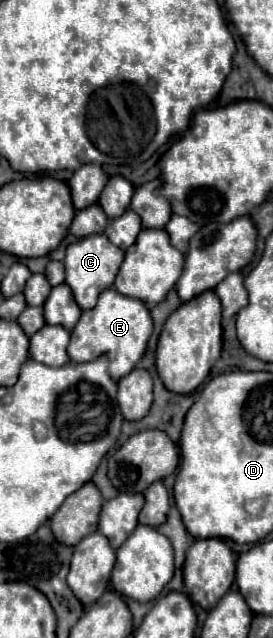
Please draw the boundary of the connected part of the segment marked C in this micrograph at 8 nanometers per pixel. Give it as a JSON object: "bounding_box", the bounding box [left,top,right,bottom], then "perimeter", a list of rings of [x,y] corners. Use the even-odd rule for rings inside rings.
{"bounding_box":[63,234,123,310],"perimeter":[[[91,234],[87,238],[81,238],[67,246],[67,256],[63,260],[65,264],[65,282],[71,286],[73,296],[77,304],[87,310],[97,304],[97,296],[101,290],[111,288],[113,280],[119,272],[119,266],[123,262],[123,250],[117,248],[105,234]]]}

